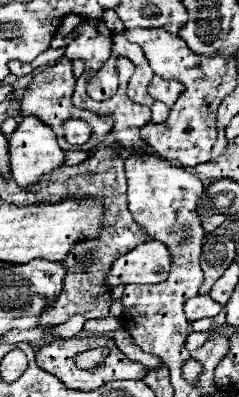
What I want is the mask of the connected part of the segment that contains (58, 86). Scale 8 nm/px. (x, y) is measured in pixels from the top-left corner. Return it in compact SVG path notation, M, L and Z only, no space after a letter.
M61 57L53 67L37 73L31 83L27 85L25 89L25 95L21 99L21 115L35 115L39 121L43 121L45 125L49 125L53 131L61 131L61 125L65 119L69 117L75 117L75 119L83 119L87 121L91 127L93 127L93 135L89 139L89 143L81 145L81 147L75 147L75 145L69 145L63 135L57 135L59 139L59 145L63 151L75 151L75 149L83 149L83 151L91 151L93 147L97 147L99 143L105 141L107 133L113 129L113 121L111 117L103 117L103 115L97 115L93 111L83 111L83 109L77 109L73 103L71 103L71 95L73 95L73 89L75 89L75 75L73 75L73 67L71 67L71 61L67 57Z

